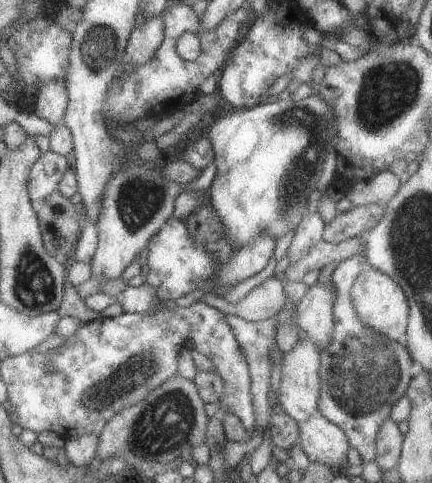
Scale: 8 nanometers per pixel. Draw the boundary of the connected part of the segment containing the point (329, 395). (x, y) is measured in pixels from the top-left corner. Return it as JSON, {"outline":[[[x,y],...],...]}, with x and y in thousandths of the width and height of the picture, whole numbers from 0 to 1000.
{"outline":[[[822,526],[785,542],[766,563],[764,582],[773,605],[769,627],[771,673],[764,708],[741,727],[741,812],[736,853],[766,876],[773,876],[799,899],[806,925],[817,925],[831,940],[838,957],[866,950],[866,913],[873,886],[898,863],[914,828],[935,816],[944,789],[954,785],[947,760],[954,747],[935,720],[933,708],[912,708],[887,692],[852,679],[826,660],[817,640],[808,600],[817,580],[845,553],[843,526]]]}

